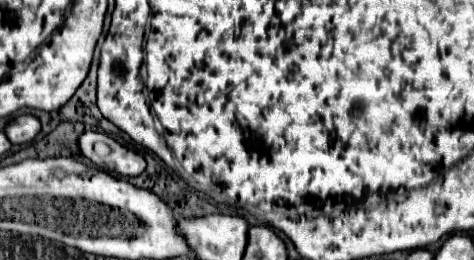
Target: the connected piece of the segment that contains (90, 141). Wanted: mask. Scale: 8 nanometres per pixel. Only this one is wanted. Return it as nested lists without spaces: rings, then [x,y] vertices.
[[[84,132],[78,138],[78,148],[82,156],[92,160],[104,172],[114,172],[130,178],[142,174],[146,168],[146,162],[140,154],[128,150],[102,132]]]

